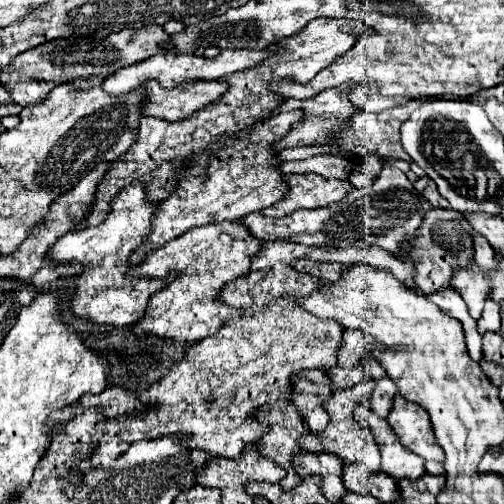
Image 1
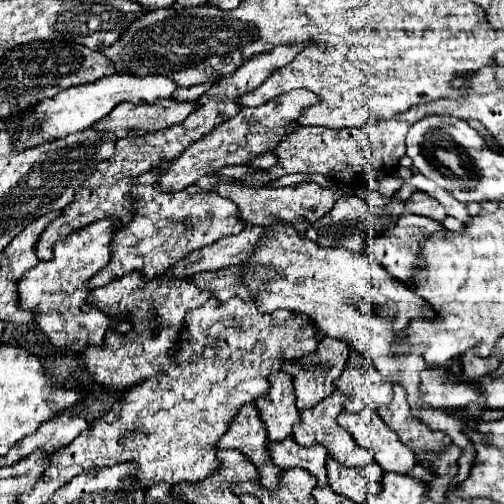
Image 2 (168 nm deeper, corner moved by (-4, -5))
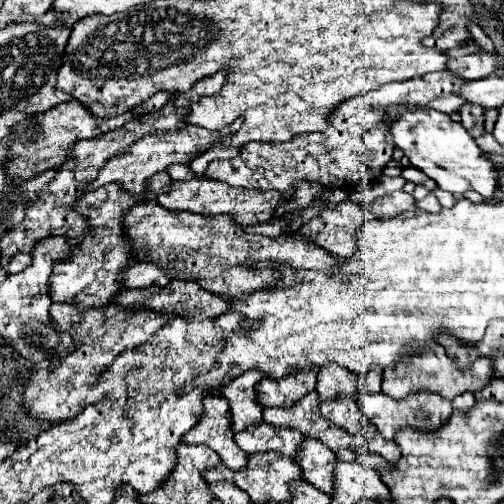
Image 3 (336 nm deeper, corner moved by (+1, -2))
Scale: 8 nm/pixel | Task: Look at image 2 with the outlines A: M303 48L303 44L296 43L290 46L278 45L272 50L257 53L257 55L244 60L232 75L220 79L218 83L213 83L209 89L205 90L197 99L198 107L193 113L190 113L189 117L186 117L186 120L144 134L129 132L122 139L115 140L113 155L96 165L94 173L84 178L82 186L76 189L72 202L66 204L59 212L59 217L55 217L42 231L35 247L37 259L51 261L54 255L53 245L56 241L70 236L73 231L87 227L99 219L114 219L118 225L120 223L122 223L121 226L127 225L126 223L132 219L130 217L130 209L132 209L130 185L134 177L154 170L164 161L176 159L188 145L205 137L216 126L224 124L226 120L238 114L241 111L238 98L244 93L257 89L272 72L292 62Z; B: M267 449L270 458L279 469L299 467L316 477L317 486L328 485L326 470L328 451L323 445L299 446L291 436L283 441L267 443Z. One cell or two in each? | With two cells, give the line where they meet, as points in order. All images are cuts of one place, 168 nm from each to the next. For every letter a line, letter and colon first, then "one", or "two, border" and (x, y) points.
A: one
B: one

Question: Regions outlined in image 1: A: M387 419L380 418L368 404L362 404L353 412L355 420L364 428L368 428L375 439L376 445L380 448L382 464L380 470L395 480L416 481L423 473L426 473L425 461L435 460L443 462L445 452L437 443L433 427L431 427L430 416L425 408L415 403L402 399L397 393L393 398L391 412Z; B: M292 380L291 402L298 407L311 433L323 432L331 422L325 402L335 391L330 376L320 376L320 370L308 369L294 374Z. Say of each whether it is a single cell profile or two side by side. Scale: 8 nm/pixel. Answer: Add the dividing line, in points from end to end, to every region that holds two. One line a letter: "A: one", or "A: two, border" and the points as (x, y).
A: two, border (387, 418), (389, 426), (400, 442), (408, 450), (413, 451), (425, 460)
B: one

